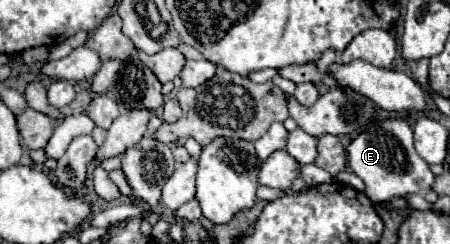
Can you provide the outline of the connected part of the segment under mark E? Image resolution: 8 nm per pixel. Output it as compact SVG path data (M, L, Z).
M405 120L377 122L371 130L359 134L347 148L349 168L365 182L365 194L371 202L385 202L403 194L423 194L433 186L433 172L421 160L413 146L413 130Z

